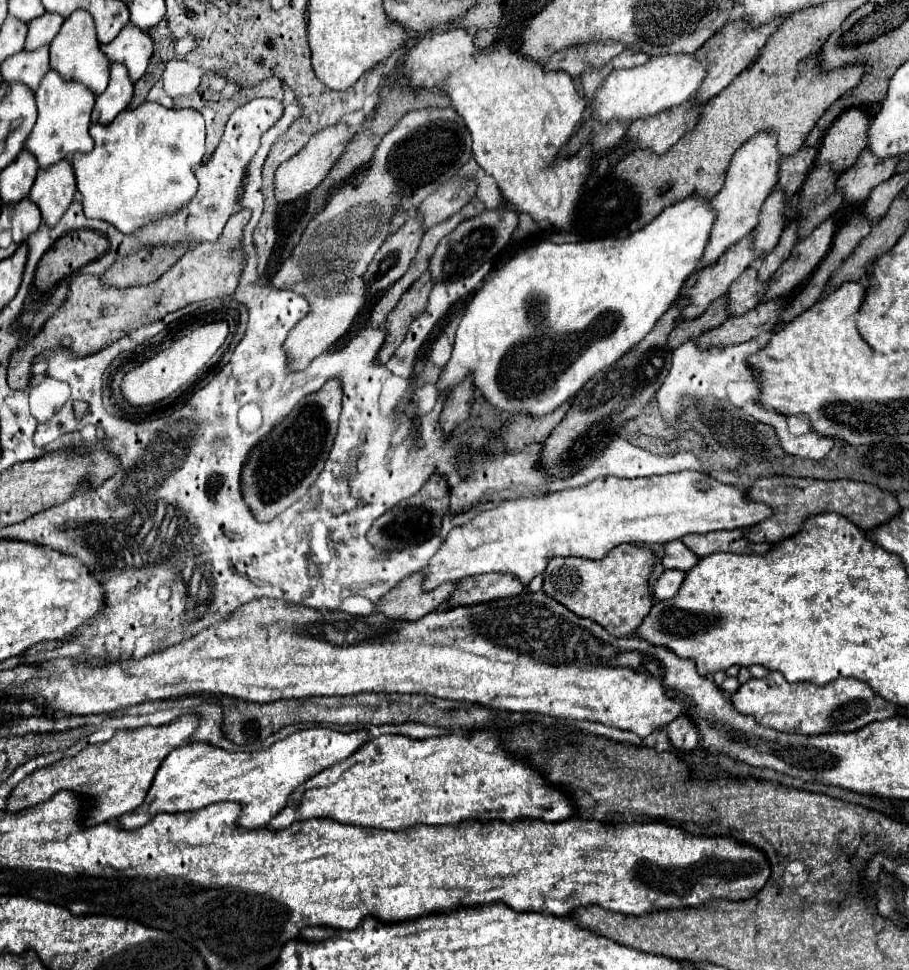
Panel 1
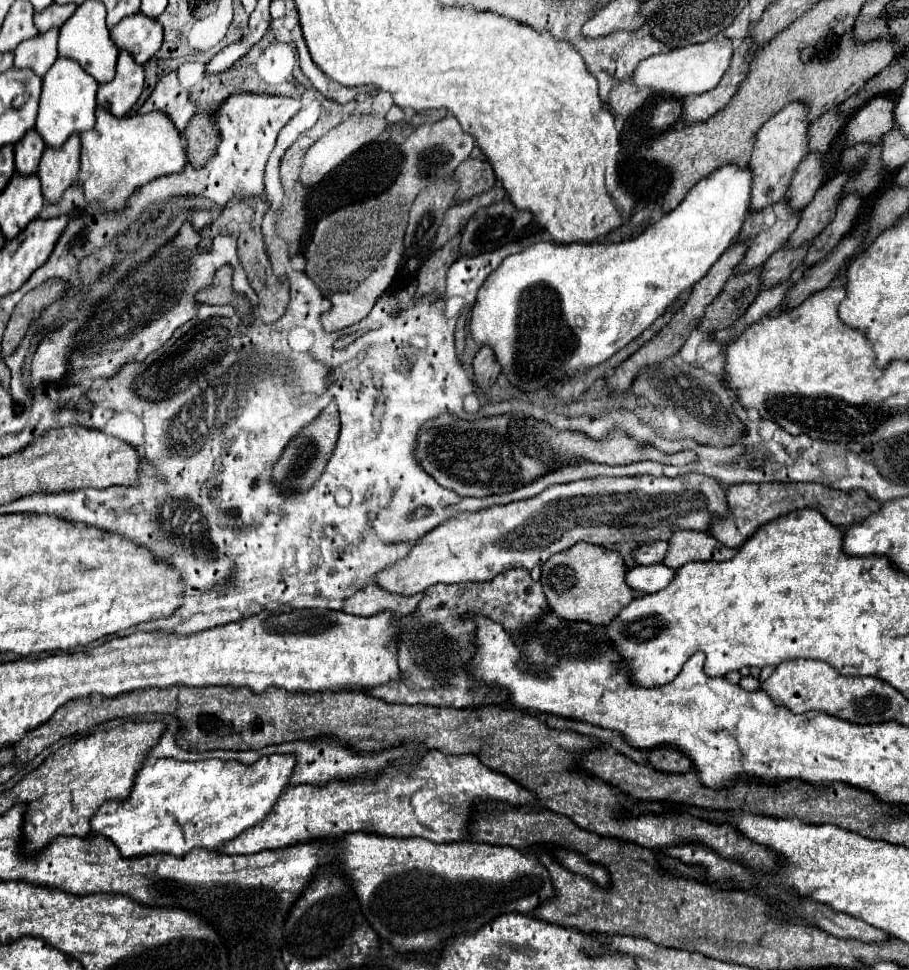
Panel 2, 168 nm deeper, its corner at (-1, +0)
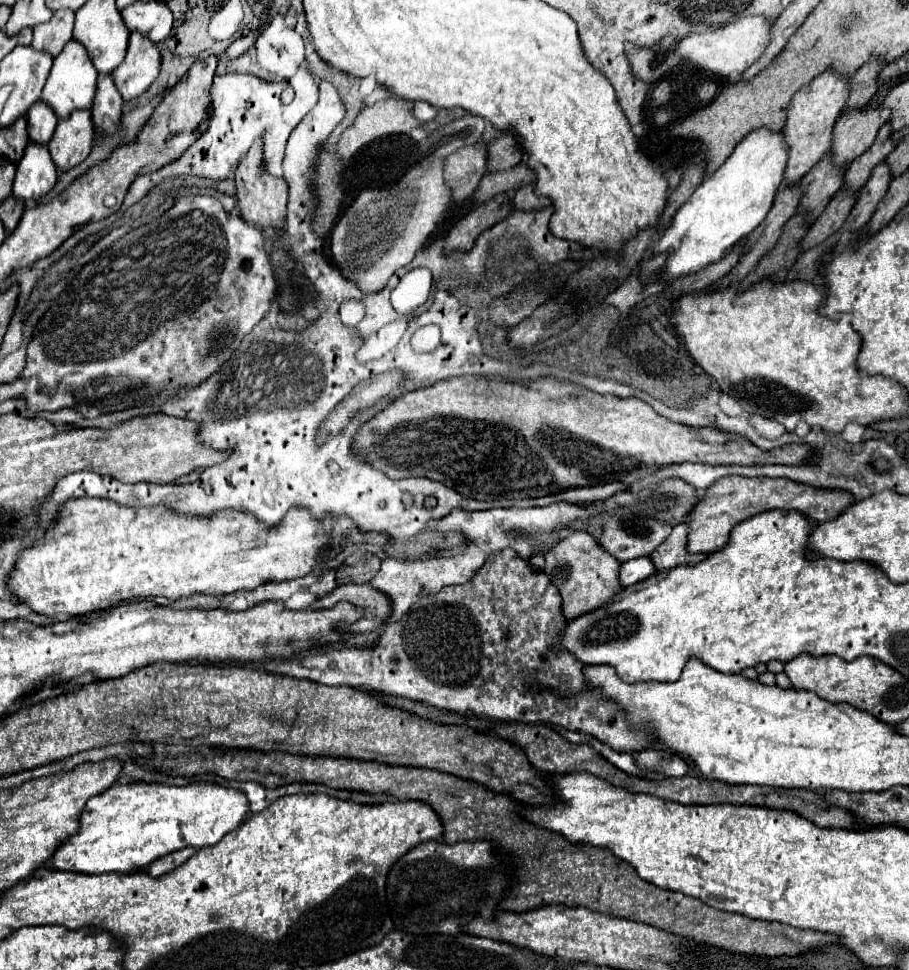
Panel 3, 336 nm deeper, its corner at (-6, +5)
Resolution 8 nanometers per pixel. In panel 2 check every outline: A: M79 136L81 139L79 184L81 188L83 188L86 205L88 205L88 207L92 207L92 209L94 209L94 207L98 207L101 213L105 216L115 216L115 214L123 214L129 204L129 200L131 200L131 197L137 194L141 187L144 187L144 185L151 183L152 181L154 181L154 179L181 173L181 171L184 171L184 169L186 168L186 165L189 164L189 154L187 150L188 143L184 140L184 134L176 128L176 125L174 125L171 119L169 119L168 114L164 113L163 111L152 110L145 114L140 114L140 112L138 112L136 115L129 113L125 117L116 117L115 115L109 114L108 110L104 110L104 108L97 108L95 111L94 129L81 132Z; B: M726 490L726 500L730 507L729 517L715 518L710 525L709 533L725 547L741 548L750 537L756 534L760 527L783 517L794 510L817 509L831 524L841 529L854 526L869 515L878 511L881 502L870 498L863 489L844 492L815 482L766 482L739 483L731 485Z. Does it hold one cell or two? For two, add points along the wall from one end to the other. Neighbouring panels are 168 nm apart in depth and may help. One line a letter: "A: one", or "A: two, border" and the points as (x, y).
A: one
B: one

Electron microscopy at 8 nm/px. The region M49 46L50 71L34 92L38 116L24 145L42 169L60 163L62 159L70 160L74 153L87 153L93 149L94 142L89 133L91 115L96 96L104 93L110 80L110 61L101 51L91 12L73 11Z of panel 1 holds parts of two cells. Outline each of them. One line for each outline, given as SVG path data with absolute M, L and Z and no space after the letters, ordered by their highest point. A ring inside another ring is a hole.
M76 9L65 21L55 35L50 46L50 69L58 71L64 78L75 78L84 83L95 96L104 93L110 80L110 61L101 51L101 44L97 40L95 21L91 12Z
M50 69L34 94L38 116L24 148L35 156L39 168L46 169L54 163L60 163L62 159L70 160L74 153L87 153L93 149L94 142L89 129L96 96L89 87Z

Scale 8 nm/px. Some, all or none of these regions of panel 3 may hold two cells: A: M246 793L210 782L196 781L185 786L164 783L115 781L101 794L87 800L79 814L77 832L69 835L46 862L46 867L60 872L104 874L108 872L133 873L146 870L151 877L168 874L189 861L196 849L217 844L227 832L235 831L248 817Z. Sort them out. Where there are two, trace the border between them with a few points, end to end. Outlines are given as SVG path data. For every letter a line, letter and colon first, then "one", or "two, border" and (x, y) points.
A: two, border (196, 848), (187, 846), (167, 853), (155, 859), (144, 869)

